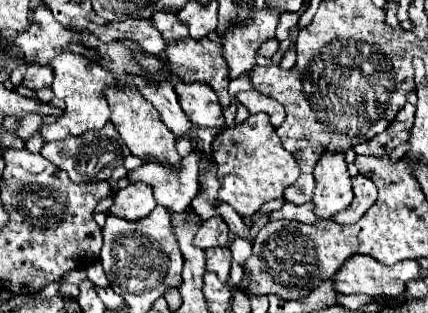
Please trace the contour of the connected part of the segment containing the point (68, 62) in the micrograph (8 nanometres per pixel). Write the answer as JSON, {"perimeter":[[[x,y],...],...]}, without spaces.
{"perimeter":[[[63,52],[63,56],[55,56],[49,62],[49,66],[53,70],[51,90],[57,98],[61,98],[65,102],[65,114],[54,123],[41,126],[41,138],[45,142],[61,141],[66,138],[65,136],[79,136],[85,130],[103,128],[111,116],[111,108],[107,106],[103,90],[107,86],[115,84],[113,74],[97,64],[89,66],[87,58],[83,58],[81,54],[73,54],[73,52]]]}

